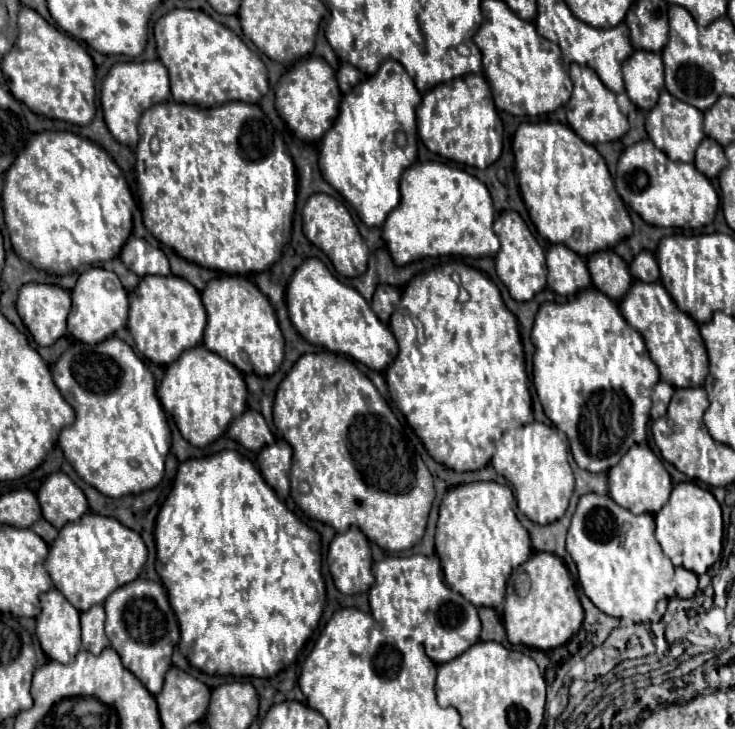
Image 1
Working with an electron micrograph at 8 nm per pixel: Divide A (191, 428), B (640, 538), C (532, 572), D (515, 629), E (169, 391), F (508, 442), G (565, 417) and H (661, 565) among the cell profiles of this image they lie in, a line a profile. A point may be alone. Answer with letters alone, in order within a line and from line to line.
A E
B H
C D
F
G

